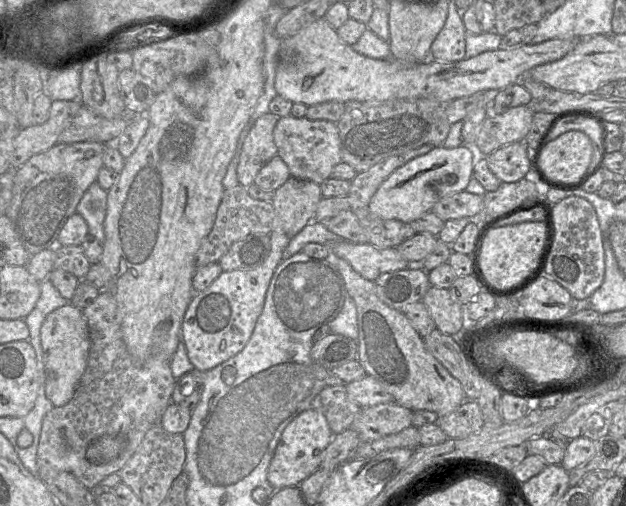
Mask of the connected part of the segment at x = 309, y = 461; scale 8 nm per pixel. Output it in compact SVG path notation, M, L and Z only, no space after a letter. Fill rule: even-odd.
M311 407L301 412L285 428L275 449L267 472L267 480L270 485L276 490L299 486L302 481L319 468L322 454L333 436L328 421L322 412Z

